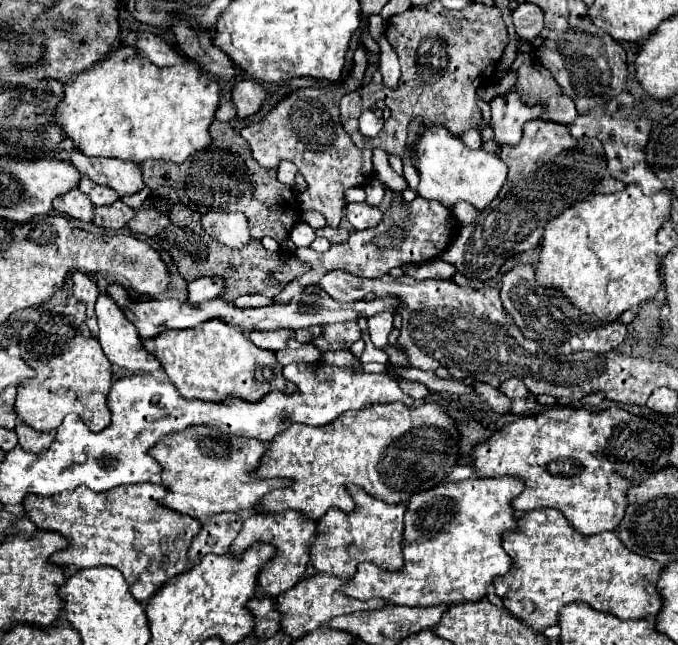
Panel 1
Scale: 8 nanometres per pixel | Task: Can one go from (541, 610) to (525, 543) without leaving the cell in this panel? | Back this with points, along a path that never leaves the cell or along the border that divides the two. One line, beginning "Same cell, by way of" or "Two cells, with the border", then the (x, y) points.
Same cell, by way of (542, 606), (530, 594), (526, 574), (521, 562)

